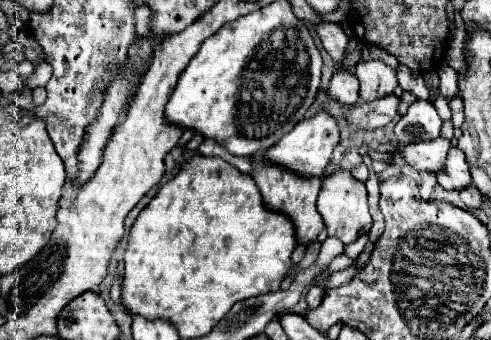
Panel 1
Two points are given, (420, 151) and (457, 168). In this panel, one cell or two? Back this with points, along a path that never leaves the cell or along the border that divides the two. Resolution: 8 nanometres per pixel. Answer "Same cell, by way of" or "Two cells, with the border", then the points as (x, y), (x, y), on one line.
Two cells, with the border (436, 175), (437, 172), (440, 172), (443, 169), (446, 157), (448, 156), (449, 150), (452, 148)

